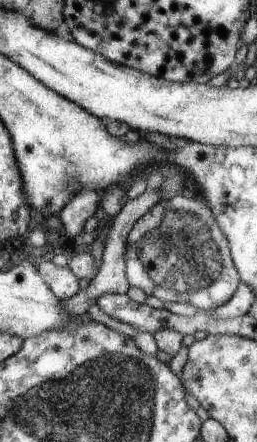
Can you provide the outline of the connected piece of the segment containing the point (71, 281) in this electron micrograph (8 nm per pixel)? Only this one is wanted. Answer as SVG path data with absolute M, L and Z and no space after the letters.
M49 259L37 268L37 271L47 283L47 287L55 293L60 301L73 297L79 290L79 280L68 266L58 266Z

